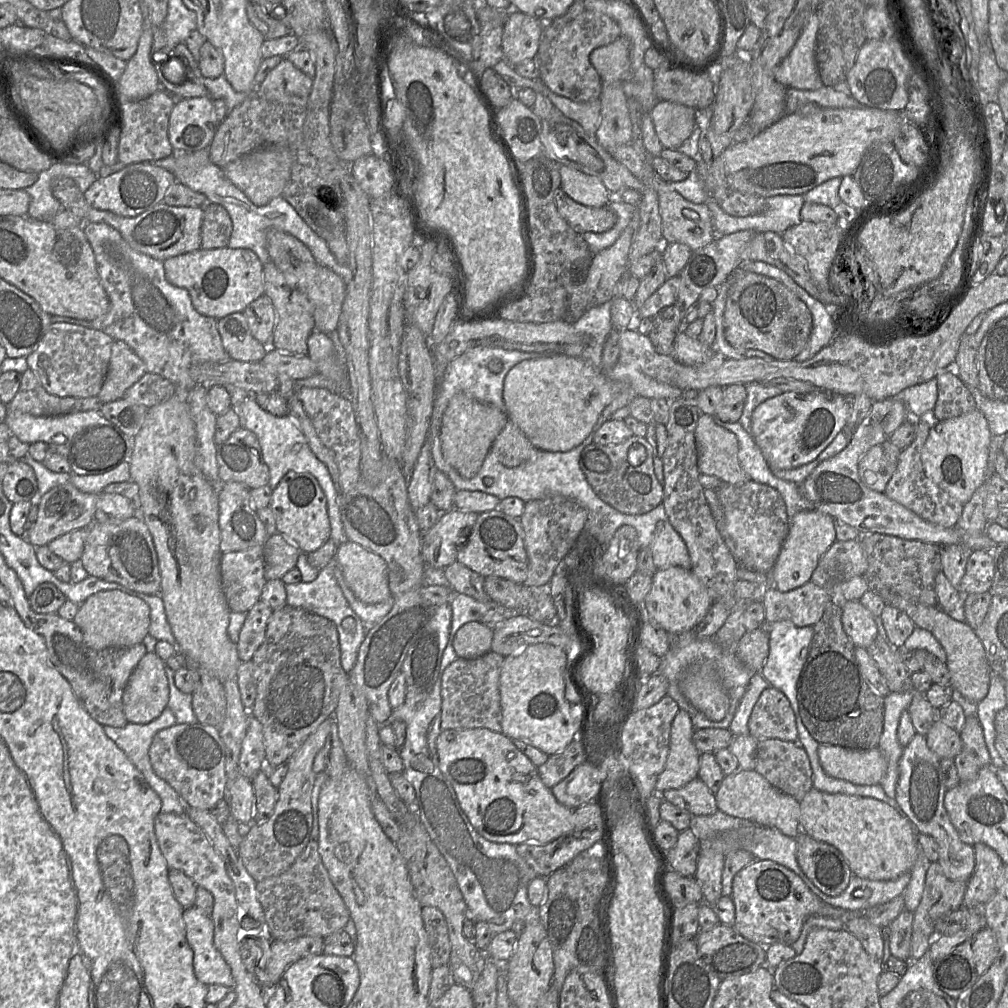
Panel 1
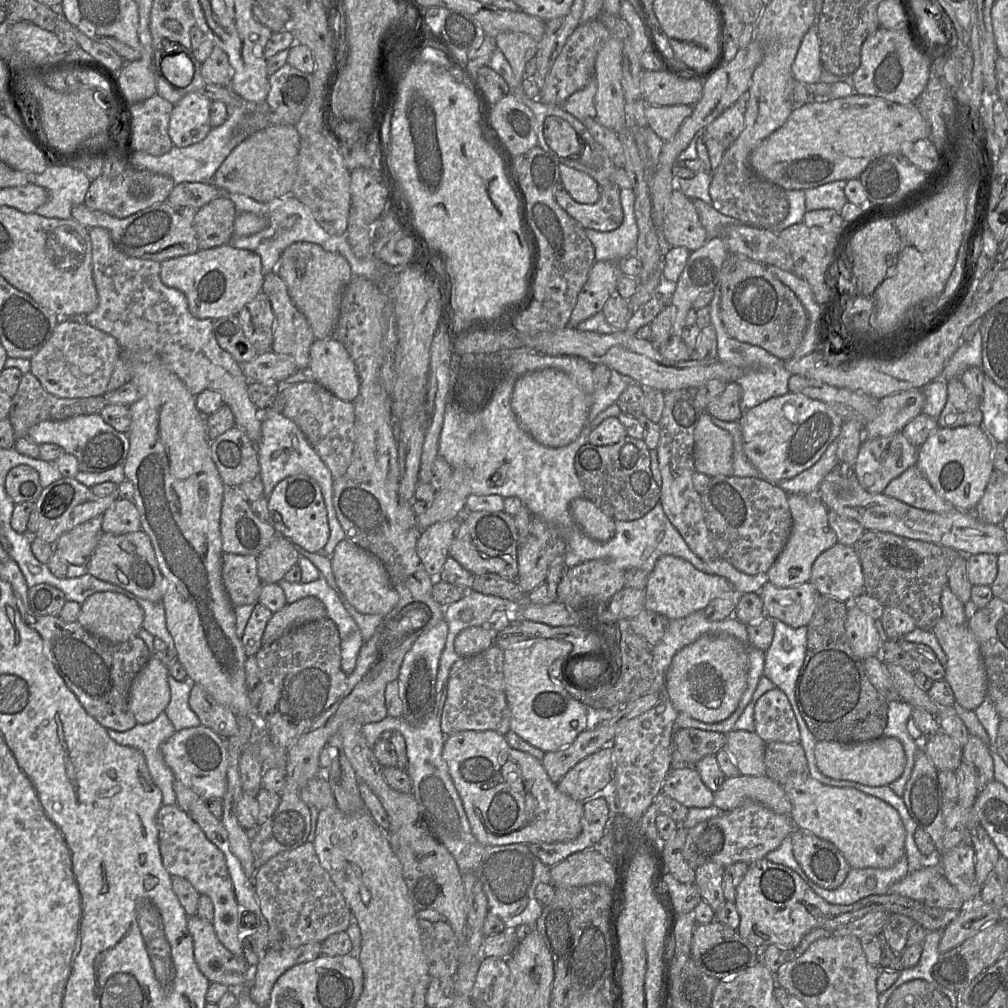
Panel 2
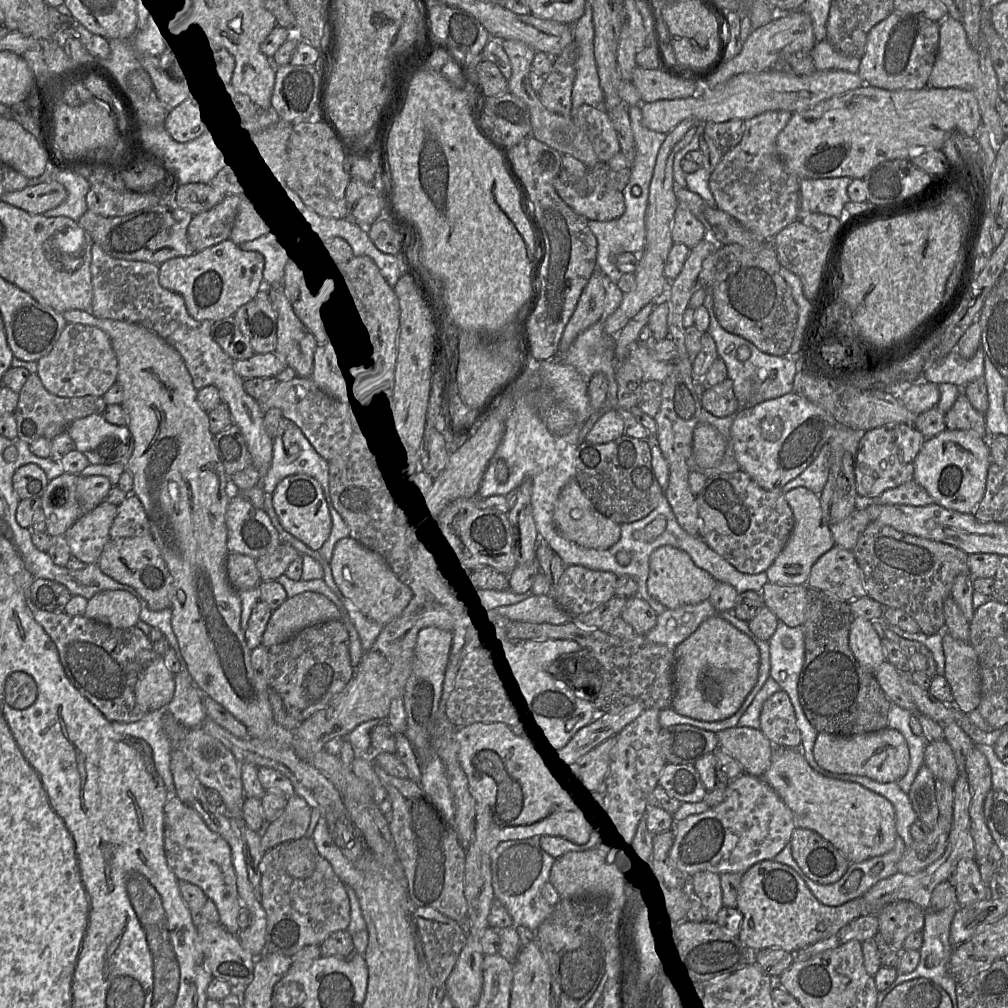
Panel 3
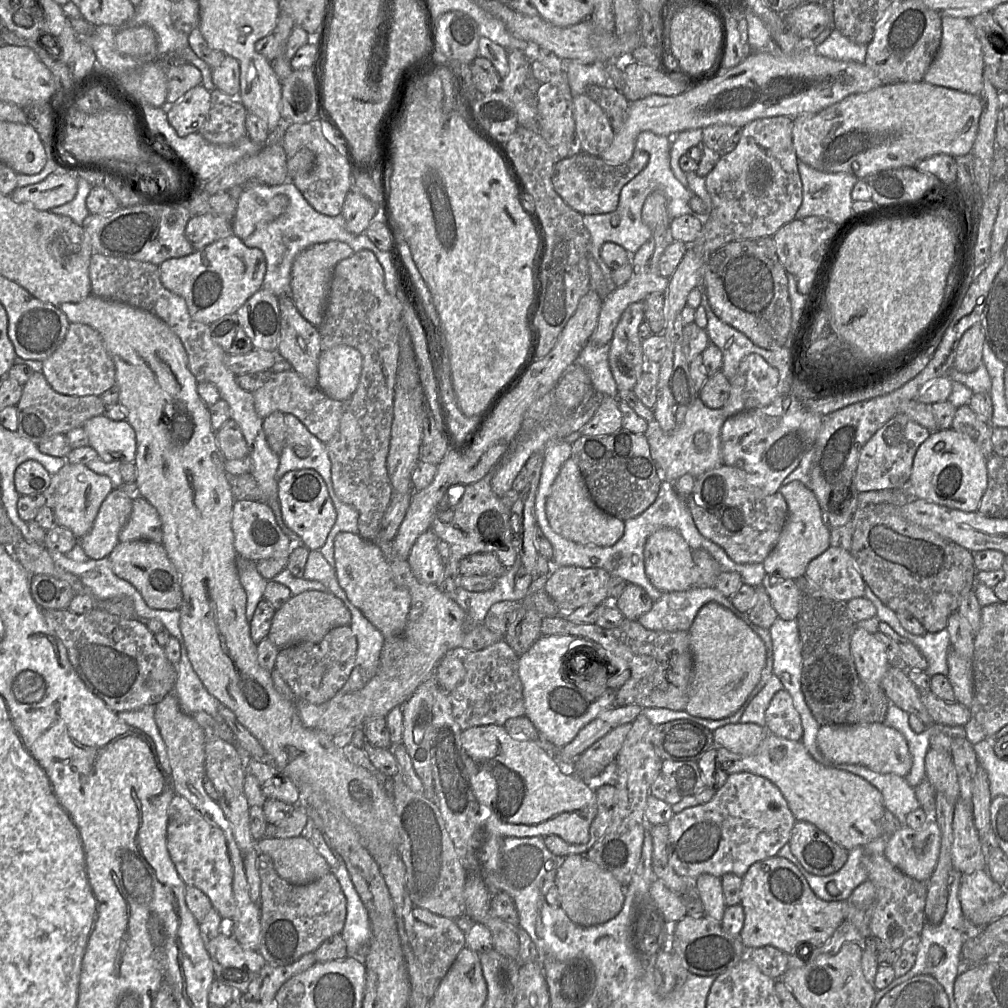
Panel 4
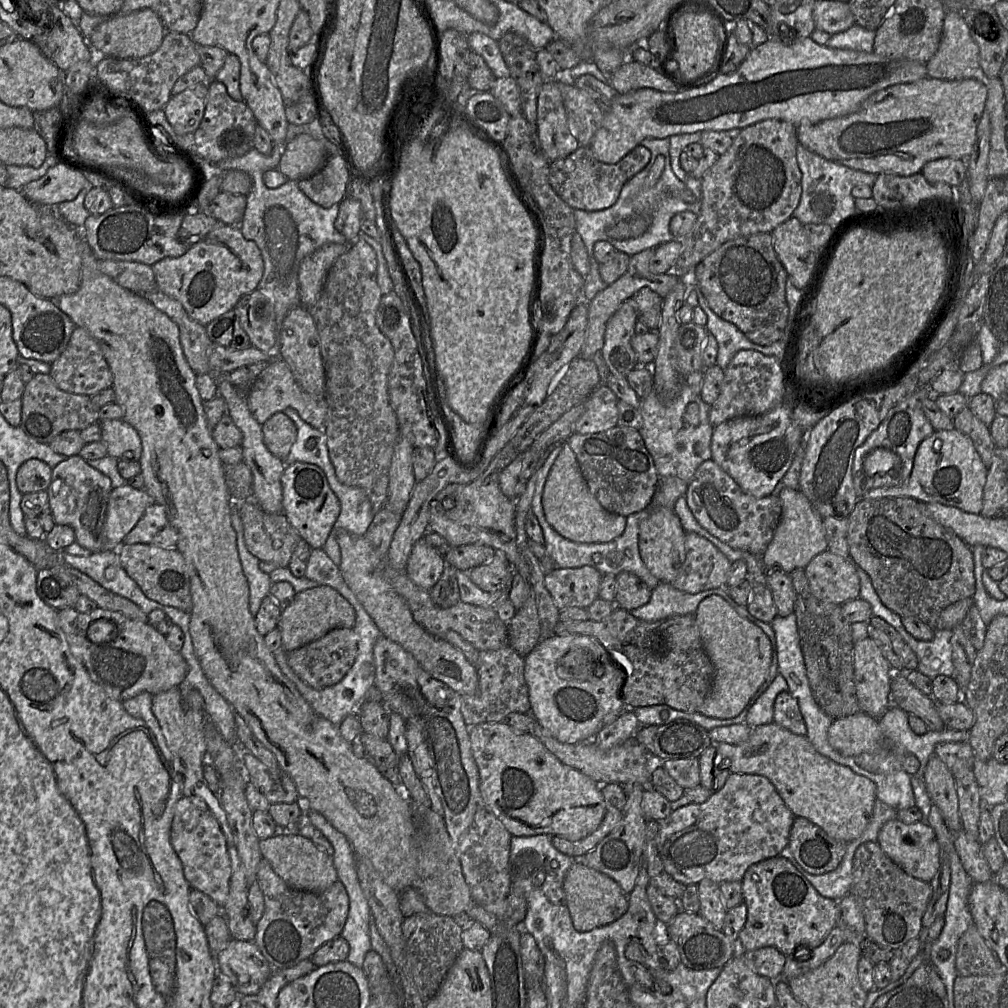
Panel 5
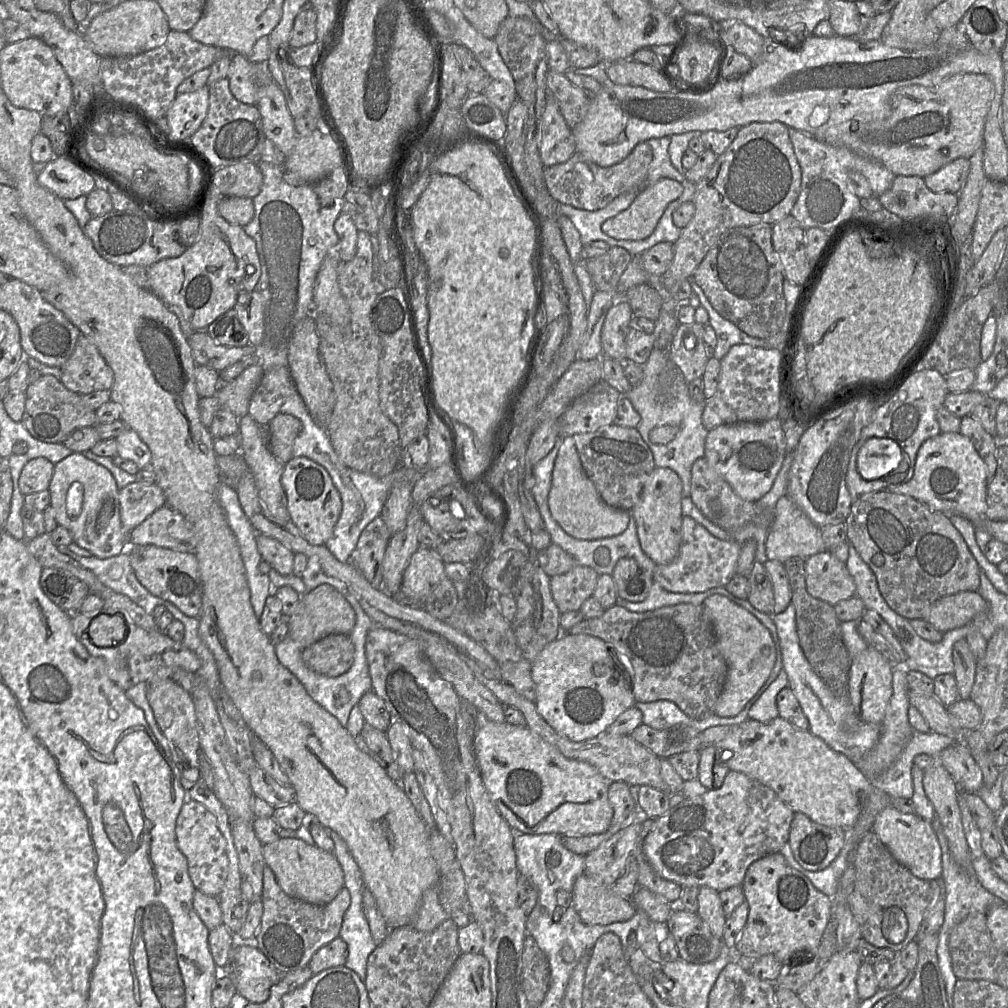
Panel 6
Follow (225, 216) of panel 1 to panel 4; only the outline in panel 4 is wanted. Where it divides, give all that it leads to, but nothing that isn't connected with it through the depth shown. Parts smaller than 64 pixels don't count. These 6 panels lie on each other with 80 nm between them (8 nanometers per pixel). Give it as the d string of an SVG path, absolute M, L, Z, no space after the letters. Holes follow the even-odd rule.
M213 214L193 215L185 228L185 236L195 250L231 234L232 218Z

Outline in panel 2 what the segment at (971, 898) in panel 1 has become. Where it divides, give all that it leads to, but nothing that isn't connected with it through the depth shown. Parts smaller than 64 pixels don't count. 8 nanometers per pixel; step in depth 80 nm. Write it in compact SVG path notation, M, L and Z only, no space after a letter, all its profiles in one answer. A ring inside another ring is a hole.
M976 824L972 830L971 844L975 851L975 875L981 885L994 868L1000 853L987 831Z

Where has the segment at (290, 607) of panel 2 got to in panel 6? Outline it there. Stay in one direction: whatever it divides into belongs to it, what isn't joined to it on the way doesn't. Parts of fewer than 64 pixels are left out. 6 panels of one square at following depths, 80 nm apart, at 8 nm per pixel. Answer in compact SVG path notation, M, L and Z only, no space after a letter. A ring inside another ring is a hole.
M322 584L303 594L295 611L285 619L288 623L288 636L303 650L331 634L349 635L355 626L356 615L337 589L329 584Z

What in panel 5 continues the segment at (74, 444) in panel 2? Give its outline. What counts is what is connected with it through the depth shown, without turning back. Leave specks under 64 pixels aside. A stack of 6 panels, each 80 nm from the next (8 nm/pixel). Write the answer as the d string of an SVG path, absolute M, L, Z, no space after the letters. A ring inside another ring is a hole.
M124 419L100 420L101 441L107 446L107 455L123 460L139 461L141 438L136 429Z

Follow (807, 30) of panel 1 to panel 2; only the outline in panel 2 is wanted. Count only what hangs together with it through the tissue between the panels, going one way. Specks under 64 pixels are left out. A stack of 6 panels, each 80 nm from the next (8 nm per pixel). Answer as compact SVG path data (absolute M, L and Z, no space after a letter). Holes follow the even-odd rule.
M816 23L805 34L792 64L793 78L798 82L816 84L821 80L822 65Z

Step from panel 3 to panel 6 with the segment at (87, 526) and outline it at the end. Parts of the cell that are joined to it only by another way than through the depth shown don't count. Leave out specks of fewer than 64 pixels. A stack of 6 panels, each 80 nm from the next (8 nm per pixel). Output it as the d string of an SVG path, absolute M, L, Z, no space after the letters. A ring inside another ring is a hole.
M130 483L119 490L120 518L125 532L132 531L166 504L163 490L156 484Z

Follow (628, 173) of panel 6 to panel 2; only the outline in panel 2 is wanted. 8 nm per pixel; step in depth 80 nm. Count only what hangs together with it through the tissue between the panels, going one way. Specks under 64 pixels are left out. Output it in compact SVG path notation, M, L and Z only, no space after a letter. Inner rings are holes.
M611 179L598 183L600 197L594 204L576 202L560 181L554 187L554 197L558 205L584 229L609 232L618 228L623 220L621 189Z

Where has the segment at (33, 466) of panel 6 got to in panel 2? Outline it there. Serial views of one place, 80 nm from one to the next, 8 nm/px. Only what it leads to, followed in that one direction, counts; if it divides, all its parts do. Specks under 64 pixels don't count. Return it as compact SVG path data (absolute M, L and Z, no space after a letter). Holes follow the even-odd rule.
M26 464L17 465L9 470L5 478L5 490L15 504L36 502L43 487L38 472Z

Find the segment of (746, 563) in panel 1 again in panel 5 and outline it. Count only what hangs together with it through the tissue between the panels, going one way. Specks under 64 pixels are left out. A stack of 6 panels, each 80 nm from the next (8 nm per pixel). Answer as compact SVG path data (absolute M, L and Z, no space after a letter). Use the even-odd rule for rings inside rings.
M712 459L704 461L697 468L685 496L695 519L711 535L733 549L747 551L756 556L764 555L781 517L779 496L755 497L744 492Z

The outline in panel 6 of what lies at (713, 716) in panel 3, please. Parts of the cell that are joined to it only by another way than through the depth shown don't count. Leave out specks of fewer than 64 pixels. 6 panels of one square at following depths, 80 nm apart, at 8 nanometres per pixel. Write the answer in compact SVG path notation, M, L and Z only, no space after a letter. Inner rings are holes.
M713 594L704 600L702 605L711 622L717 647L728 667L713 714L719 717L734 717L769 678L776 661L774 642L769 630L754 615L727 597Z

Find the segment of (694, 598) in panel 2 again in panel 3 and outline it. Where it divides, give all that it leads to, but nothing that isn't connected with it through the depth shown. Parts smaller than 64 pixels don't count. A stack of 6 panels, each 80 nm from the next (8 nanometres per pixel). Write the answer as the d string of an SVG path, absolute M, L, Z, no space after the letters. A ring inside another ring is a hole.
M660 546L650 555L647 589L666 609L707 600L716 584L711 574L696 566L689 554L679 548Z

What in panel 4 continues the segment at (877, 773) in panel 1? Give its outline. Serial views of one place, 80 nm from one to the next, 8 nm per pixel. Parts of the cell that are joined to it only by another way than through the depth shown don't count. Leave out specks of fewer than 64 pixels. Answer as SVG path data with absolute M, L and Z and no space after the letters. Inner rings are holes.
M885 723L821 726L816 743L821 754L833 763L862 765L881 774L893 773L905 777L913 764L904 736Z

